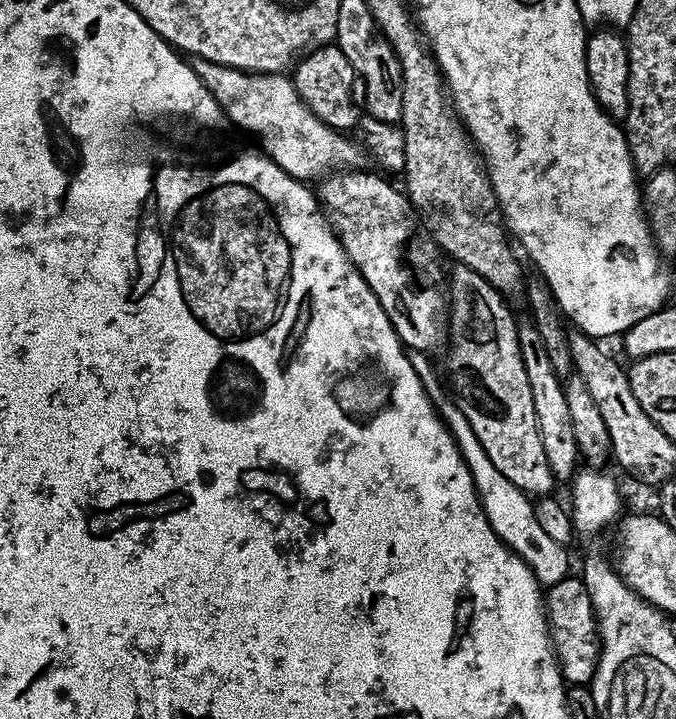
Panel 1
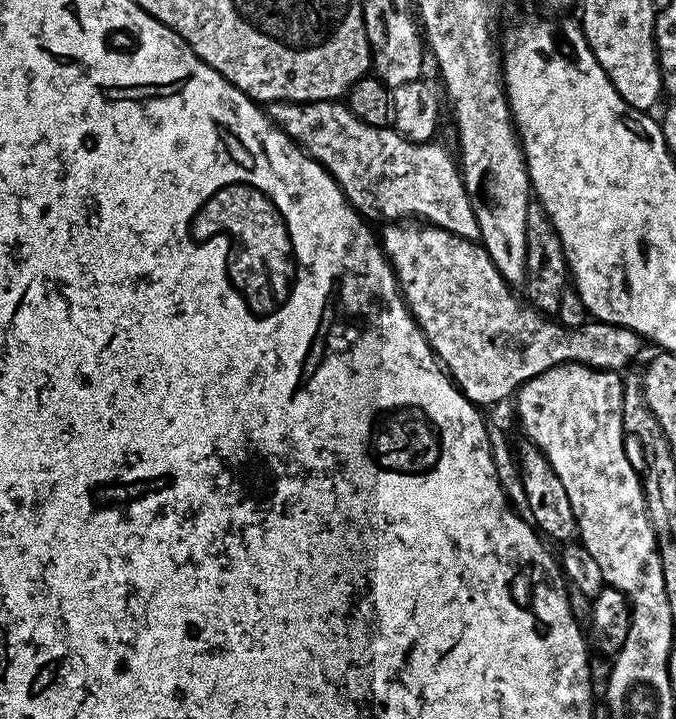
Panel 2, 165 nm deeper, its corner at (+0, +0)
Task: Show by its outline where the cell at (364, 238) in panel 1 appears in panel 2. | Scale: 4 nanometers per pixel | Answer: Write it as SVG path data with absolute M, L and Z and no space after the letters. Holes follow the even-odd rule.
M415 218L388 222L383 227L379 229L378 239L384 249L384 257L396 274L396 283L400 286L404 303L412 311L416 325L427 338L436 359L470 403L477 406L499 405L506 401L504 399L508 395L509 399L519 392L527 380L559 364L586 364L604 372L623 373L639 358L642 337L634 330L601 320L592 320L582 328L564 328L545 313L537 312L521 297L520 301L512 293L515 292L513 285L507 284L502 274L498 274L498 266L490 262L490 254L486 254L483 244L450 234L450 230L436 228Z

